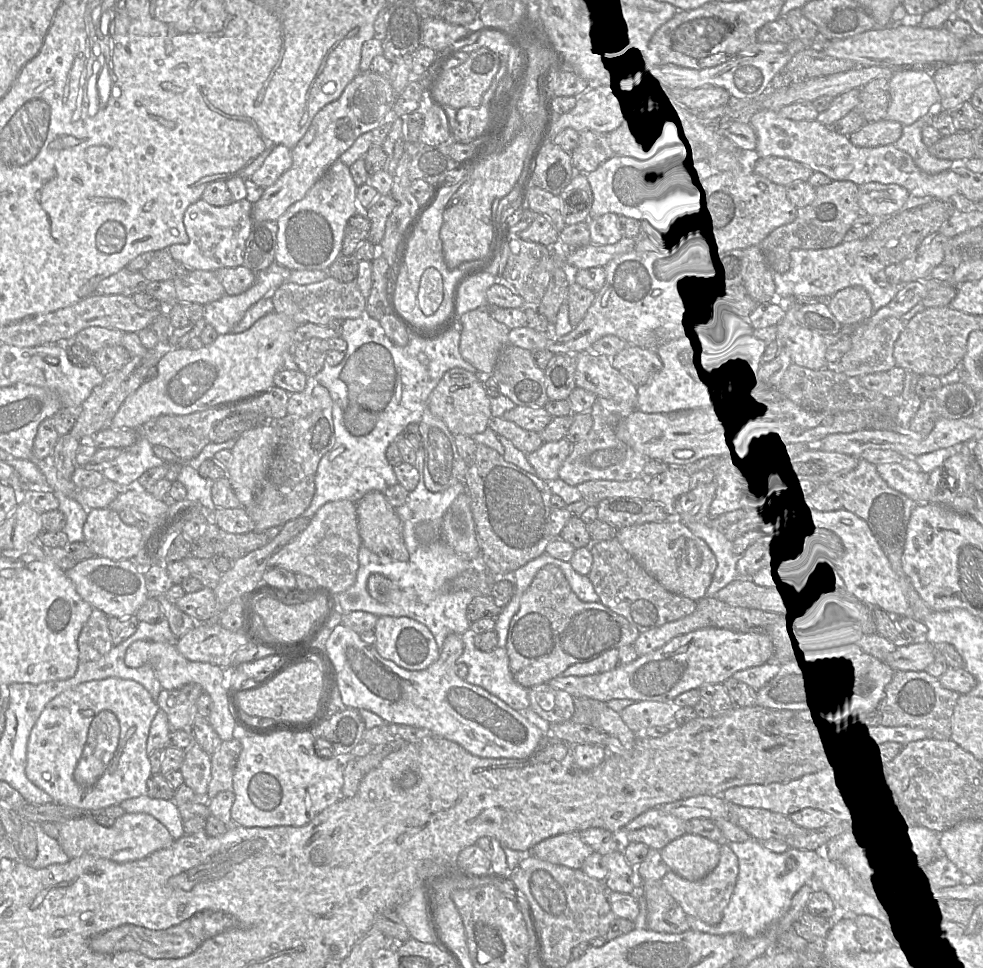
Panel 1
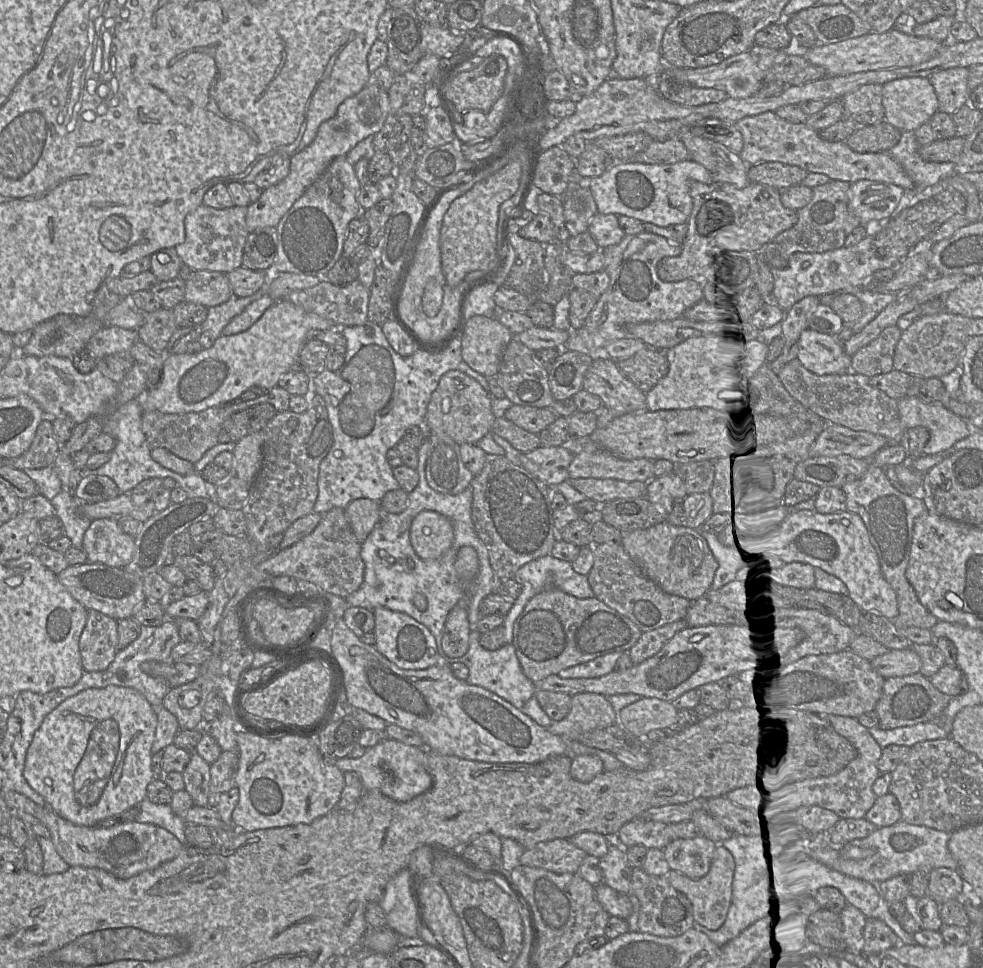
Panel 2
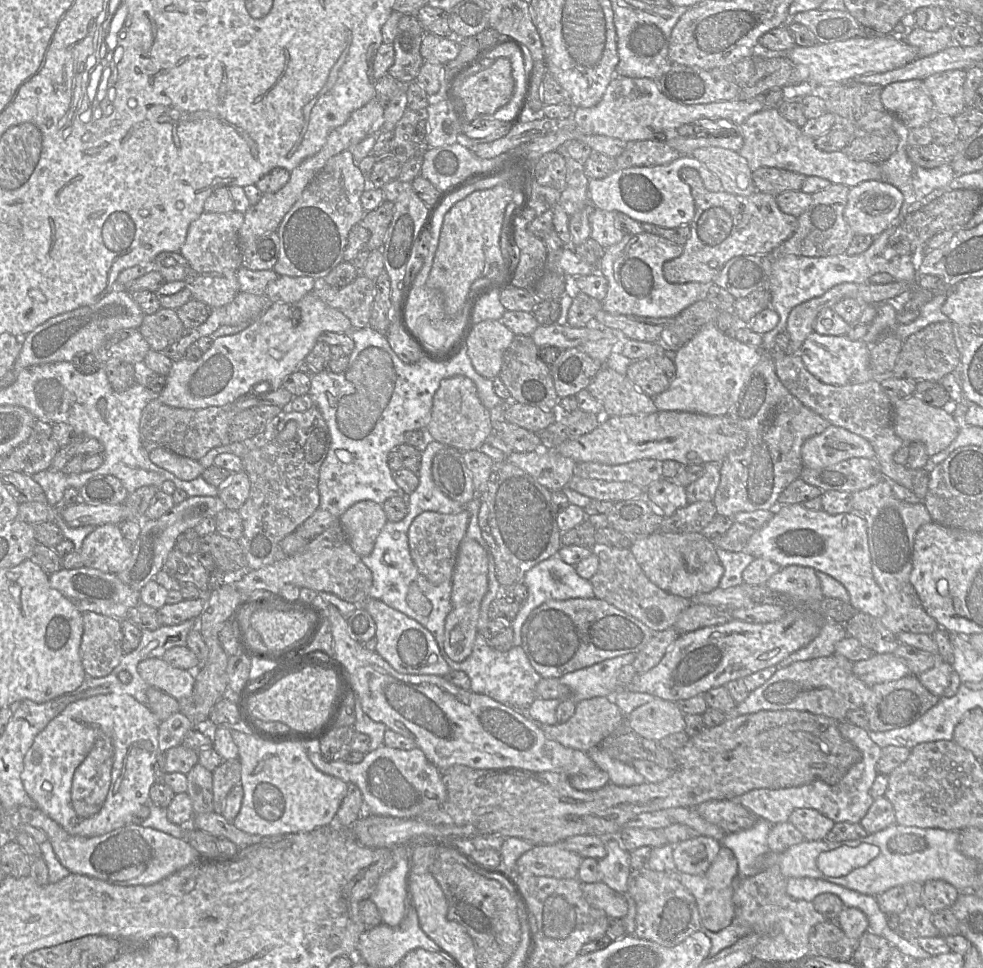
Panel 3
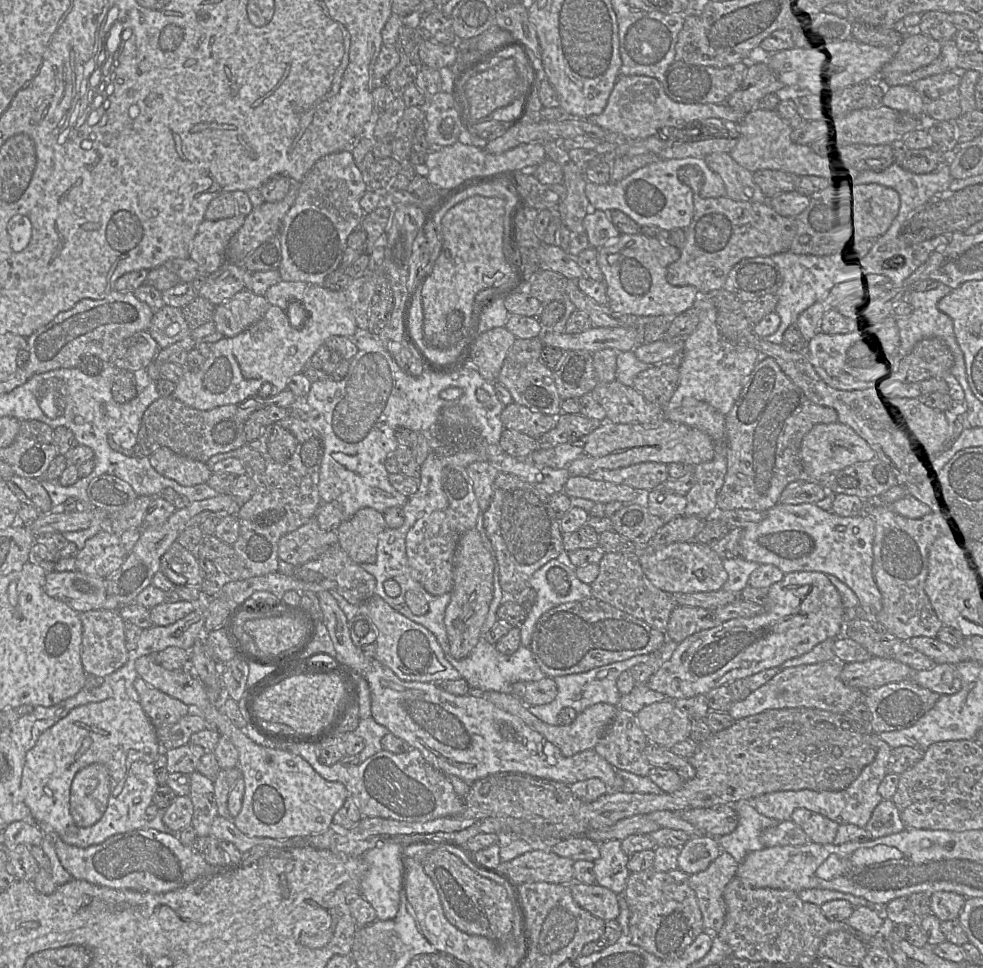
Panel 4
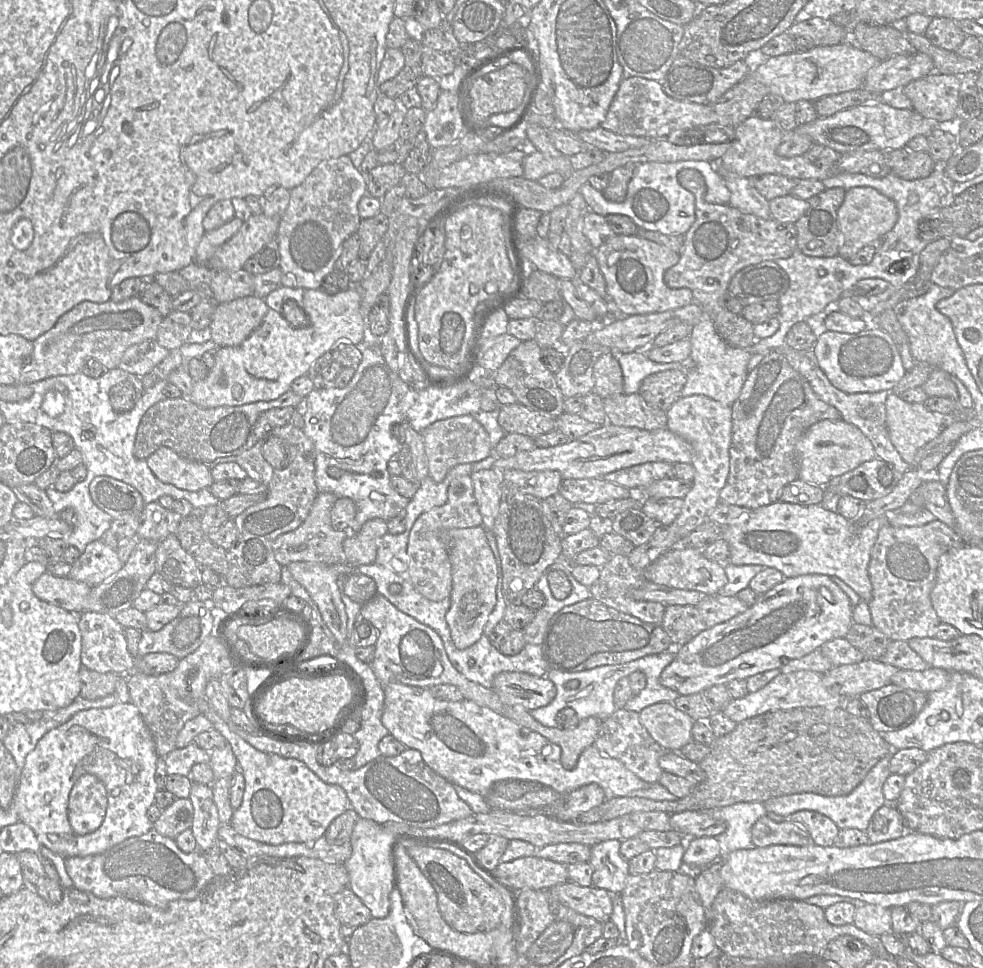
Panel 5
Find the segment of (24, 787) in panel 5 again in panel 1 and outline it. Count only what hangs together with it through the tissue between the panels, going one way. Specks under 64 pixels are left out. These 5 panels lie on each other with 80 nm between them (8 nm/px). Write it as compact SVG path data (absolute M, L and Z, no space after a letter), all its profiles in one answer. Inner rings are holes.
M108 677L102 680L92 680L62 692L45 706L35 725L31 729L27 744L27 761L25 769L28 779L34 785L48 793L53 798L52 803L87 810L119 806L121 802L127 799L147 795L147 781L152 776L152 770L146 745L151 723L159 709L159 706L156 701L153 700L147 689L140 683L130 679Z

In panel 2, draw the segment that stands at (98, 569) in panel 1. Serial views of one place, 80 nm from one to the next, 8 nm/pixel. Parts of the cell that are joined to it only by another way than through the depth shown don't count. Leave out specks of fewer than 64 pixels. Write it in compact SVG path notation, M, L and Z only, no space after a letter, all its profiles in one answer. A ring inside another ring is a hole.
M100 563L68 566L57 575L59 582L86 609L97 610L115 620L130 618L146 599L143 578L127 572L122 567L110 567Z

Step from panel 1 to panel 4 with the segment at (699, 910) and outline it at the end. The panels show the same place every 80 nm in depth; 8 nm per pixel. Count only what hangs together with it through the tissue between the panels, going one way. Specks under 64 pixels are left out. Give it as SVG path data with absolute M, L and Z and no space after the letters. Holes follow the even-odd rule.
M722 851L708 868L689 875L688 883L696 894L702 914L703 932L718 936L726 914L723 891L736 875L738 865L731 854Z

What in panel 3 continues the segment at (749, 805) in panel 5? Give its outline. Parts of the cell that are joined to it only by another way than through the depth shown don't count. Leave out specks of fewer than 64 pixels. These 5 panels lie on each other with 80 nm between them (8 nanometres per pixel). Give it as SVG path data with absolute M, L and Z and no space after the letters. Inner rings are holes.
M758 818L756 823L745 830L727 833L720 840L721 846L725 846L732 850L738 862L738 877L746 877L755 875L763 868L763 857L770 851L767 837L772 824L765 819Z

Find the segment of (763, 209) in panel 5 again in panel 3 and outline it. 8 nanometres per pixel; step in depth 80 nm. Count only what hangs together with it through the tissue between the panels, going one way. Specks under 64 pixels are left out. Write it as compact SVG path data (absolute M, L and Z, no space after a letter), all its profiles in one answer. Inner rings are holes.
M720 147L698 148L691 154L720 180L725 192L748 196L757 191L752 170L738 152Z

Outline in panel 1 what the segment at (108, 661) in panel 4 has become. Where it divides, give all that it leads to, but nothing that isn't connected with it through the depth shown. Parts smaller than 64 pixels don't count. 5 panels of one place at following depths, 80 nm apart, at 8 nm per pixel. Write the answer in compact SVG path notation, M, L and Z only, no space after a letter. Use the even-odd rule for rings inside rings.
M99 609L93 611L78 637L79 661L99 660L114 646L108 628L108 616Z

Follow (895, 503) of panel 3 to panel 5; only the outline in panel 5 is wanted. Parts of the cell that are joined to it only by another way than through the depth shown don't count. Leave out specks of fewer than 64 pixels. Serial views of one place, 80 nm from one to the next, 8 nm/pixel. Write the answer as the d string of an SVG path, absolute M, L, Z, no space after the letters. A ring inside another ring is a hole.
M936 519L922 526L882 526L871 550L868 574L872 597L868 603L873 625L891 641L935 637L941 620L931 602L940 557L965 545L955 530Z

